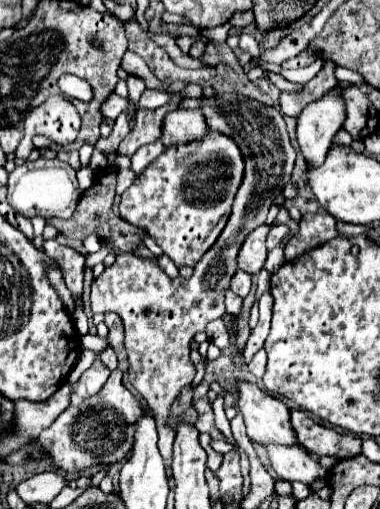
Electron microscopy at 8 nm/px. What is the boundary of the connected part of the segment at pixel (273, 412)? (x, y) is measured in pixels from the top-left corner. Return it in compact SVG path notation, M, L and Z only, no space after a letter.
M240 381L236 383L238 387L238 411L244 415L248 437L258 443L258 445L286 445L286 447L296 447L300 445L296 439L296 431L290 423L290 407L280 399L270 393L264 393L252 383Z

